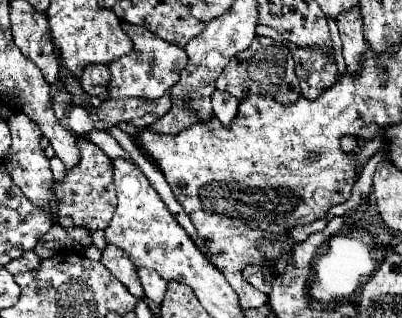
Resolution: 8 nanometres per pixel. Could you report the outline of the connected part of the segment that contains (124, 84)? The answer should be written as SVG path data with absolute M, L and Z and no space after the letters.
M123 23L121 27L133 41L133 51L129 55L117 59L115 63L111 63L109 71L111 71L113 79L111 79L111 87L109 87L109 97L111 99L119 99L119 97L159 99L167 89L171 89L179 81L179 77L173 77L173 75L179 75L179 71L187 65L185 49L177 47L177 45L169 45L167 41L151 35L151 31L147 31L139 25Z

